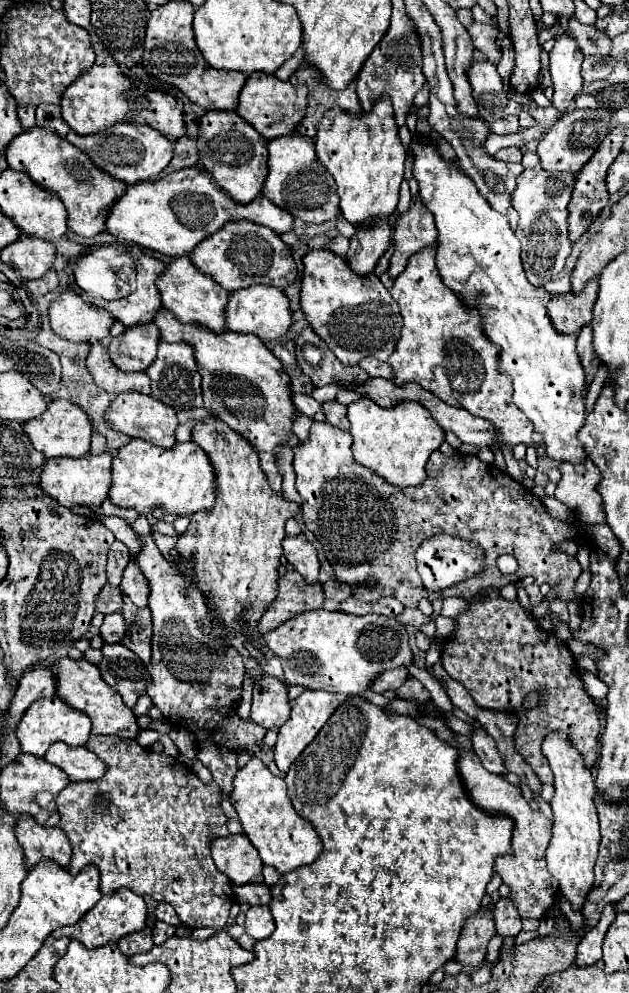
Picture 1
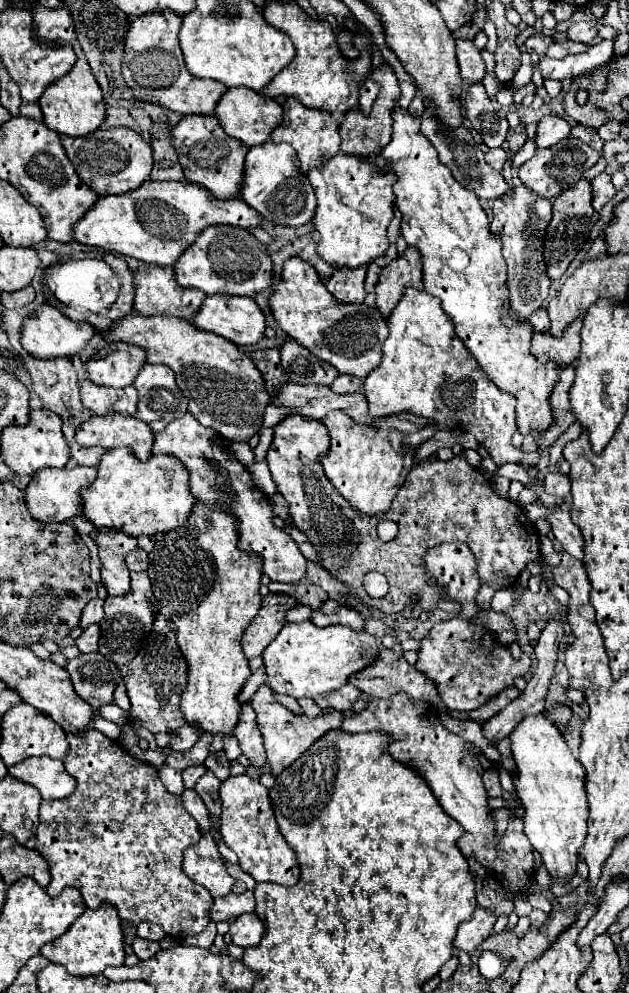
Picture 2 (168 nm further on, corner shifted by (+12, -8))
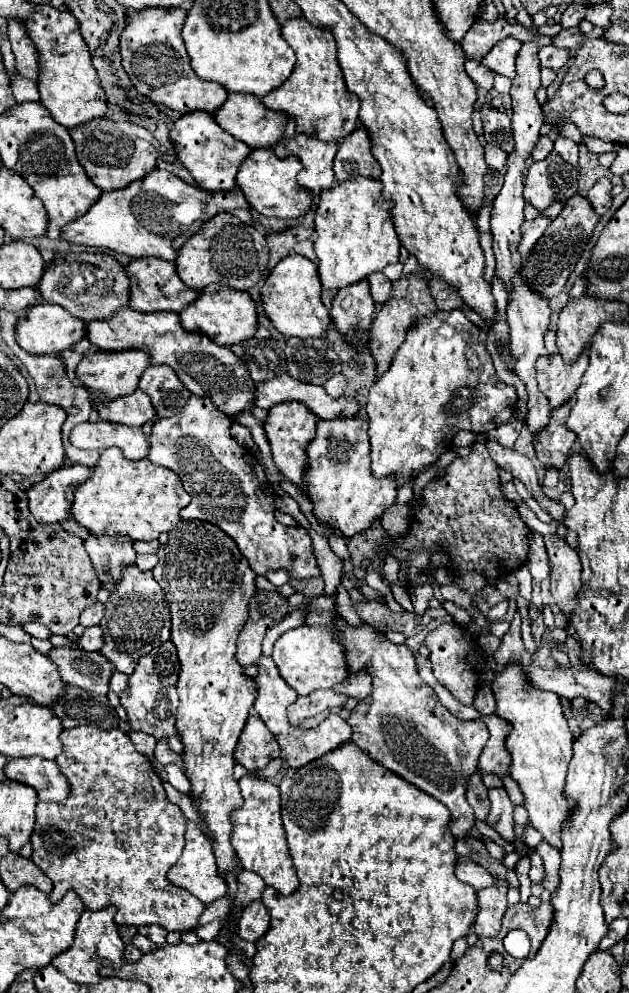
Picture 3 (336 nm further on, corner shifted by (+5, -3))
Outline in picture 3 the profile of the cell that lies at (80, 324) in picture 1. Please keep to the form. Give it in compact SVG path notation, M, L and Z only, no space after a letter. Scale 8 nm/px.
M36 304L20 314L16 326L18 344L30 354L56 354L60 356L64 350L72 348L76 342L86 338L86 322L80 322L72 314L68 314L62 306L56 304Z

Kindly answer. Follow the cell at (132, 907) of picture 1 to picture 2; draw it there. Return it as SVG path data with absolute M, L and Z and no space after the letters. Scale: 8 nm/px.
M103 903L99 909L85 909L83 915L67 929L67 933L41 949L41 955L55 965L63 965L73 977L89 977L103 973L109 965L123 965L123 933L117 911Z

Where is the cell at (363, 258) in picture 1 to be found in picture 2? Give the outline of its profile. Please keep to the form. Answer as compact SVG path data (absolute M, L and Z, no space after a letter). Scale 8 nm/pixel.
M359 267L357 271L335 271L327 279L327 291L337 299L337 303L363 303L365 269L367 267Z

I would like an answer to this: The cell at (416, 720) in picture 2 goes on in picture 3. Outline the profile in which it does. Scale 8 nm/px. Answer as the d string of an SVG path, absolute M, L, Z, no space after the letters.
M336 618L334 628L342 632L344 646L348 650L348 666L352 672L358 672L360 668L368 668L372 680L374 680L374 692L364 698L350 714L348 724L352 726L352 740L370 754L372 760L380 762L388 770L396 772L398 776L406 778L426 794L440 800L444 806L448 806L452 814L450 830L456 838L468 838L470 830L474 828L474 812L472 806L466 800L466 784L474 772L478 772L478 758L482 748L488 742L488 728L482 720L460 720L450 714L446 706L440 704L436 692L422 682L418 676L412 650L406 644L392 644L384 636L376 634L372 626L360 626L352 628L346 620Z

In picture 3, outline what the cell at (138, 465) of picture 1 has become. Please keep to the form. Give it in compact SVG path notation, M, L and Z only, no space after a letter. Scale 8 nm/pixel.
M108 448L98 458L92 476L76 488L74 502L72 502L72 516L76 518L76 522L86 526L96 536L100 536L100 534L130 536L132 540L150 542L150 540L156 540L158 534L170 532L172 528L176 528L176 524L180 522L180 510L188 502L190 502L190 496L184 490L178 474L174 474L172 470L168 470L164 466L154 466L152 462L148 462L148 458L128 460L120 454L120 450Z

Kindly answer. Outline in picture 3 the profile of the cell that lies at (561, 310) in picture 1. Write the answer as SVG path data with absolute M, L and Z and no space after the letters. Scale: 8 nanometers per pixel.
M588 350L580 354L580 358L568 366L560 354L538 358L538 388L548 396L552 408L562 406L564 402L574 398L576 388L580 386L580 378L588 368Z

